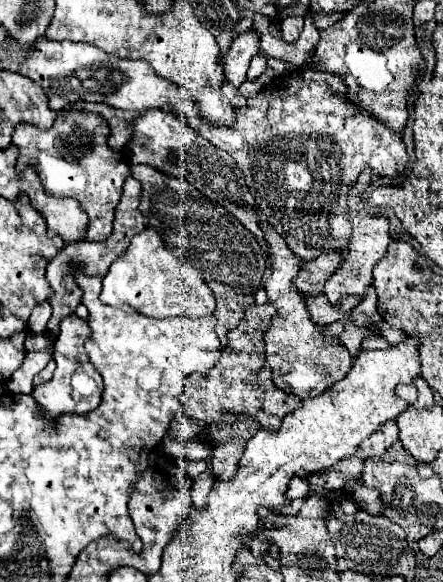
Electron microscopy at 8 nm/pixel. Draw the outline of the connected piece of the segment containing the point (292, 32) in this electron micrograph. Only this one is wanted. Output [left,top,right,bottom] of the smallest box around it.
[281,16,303,44]

